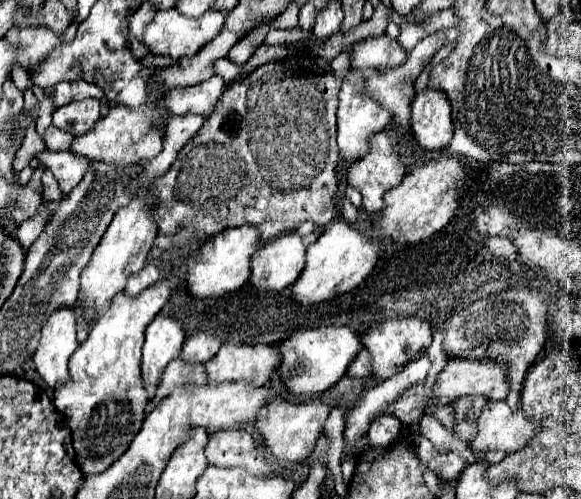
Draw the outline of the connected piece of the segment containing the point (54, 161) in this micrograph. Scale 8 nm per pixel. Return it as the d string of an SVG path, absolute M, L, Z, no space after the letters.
M44 152L38 156L46 168L50 168L60 182L60 190L70 192L86 174L88 160L82 156L74 156L68 152Z

